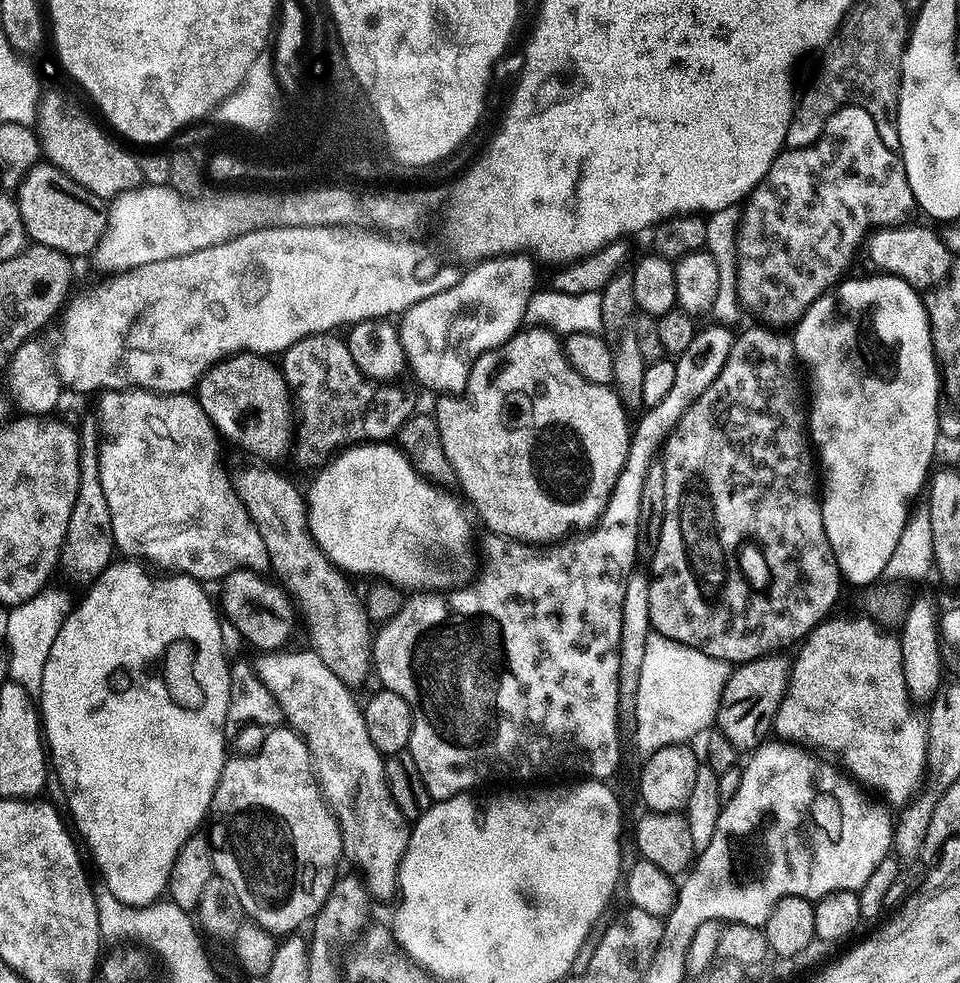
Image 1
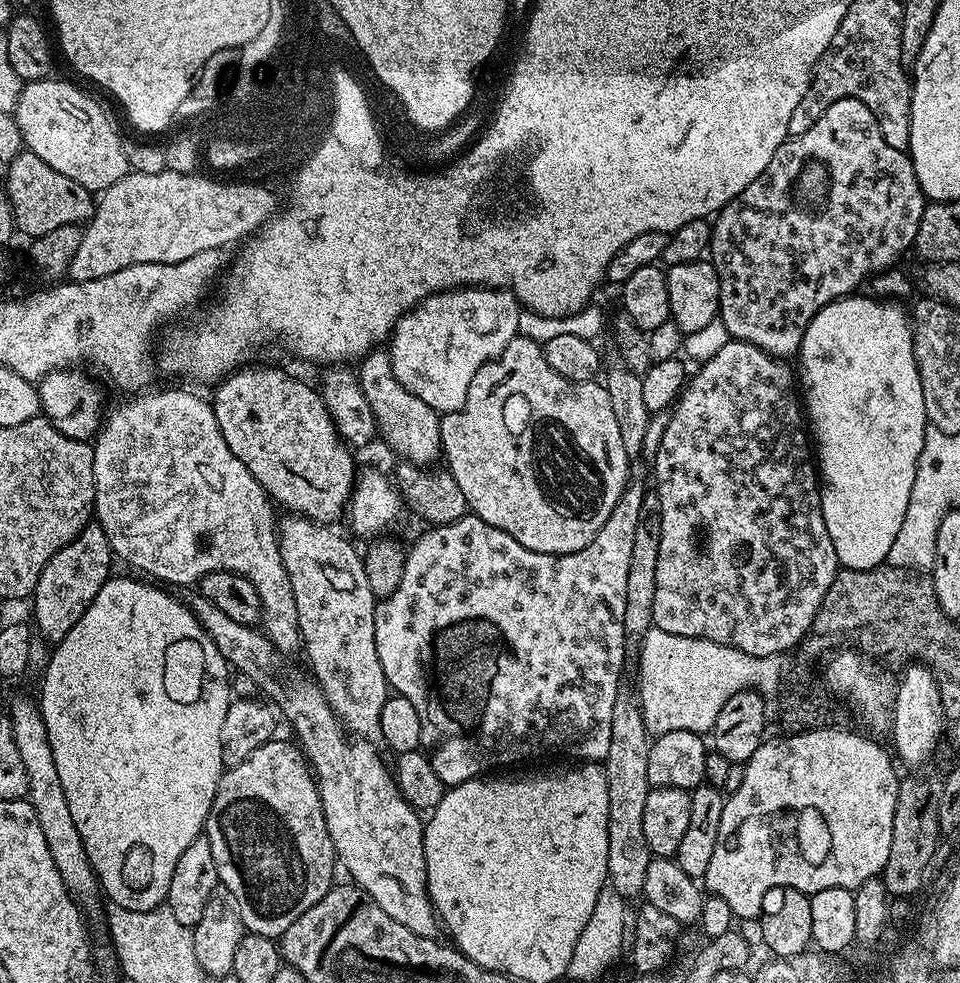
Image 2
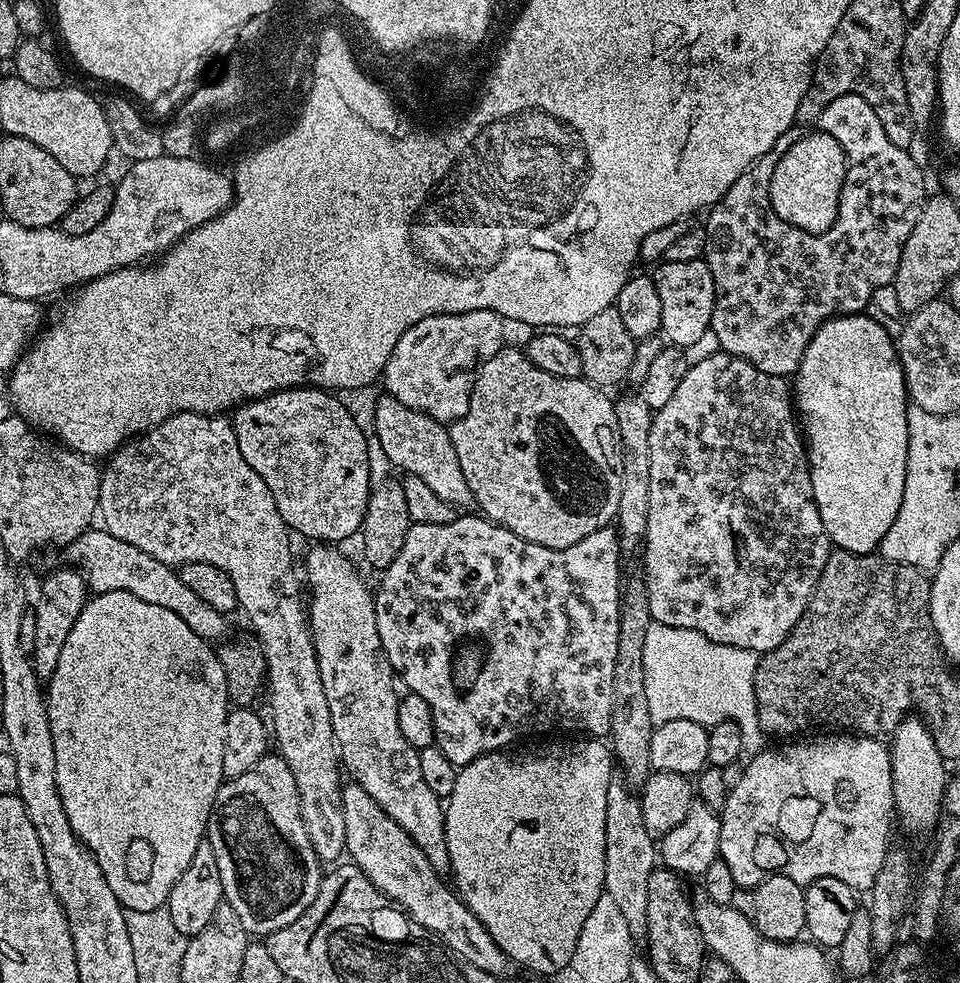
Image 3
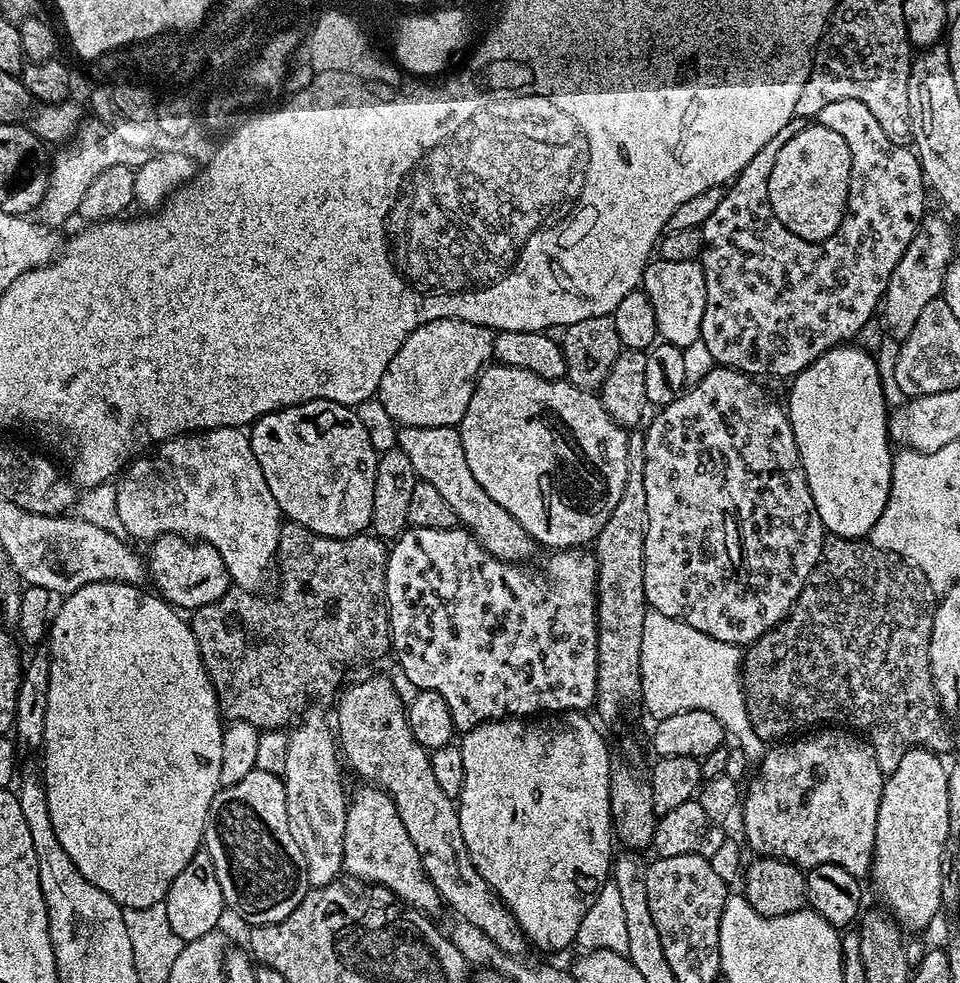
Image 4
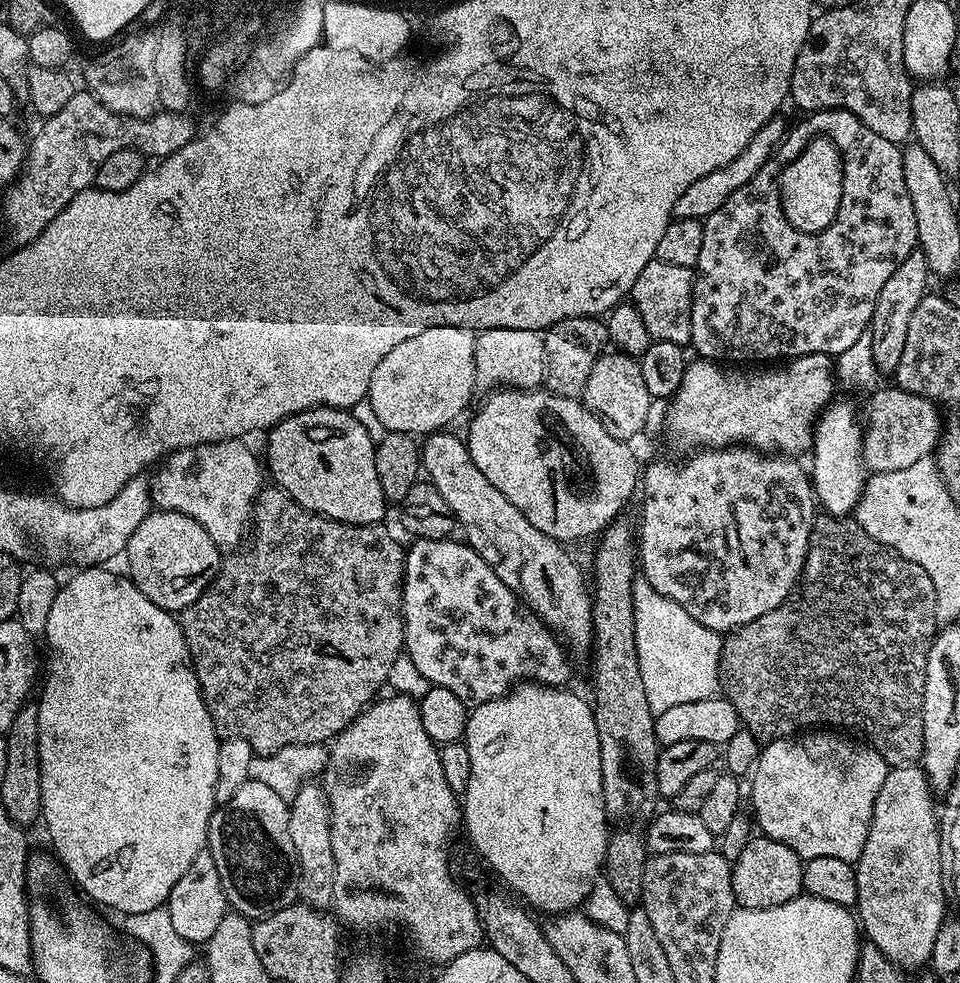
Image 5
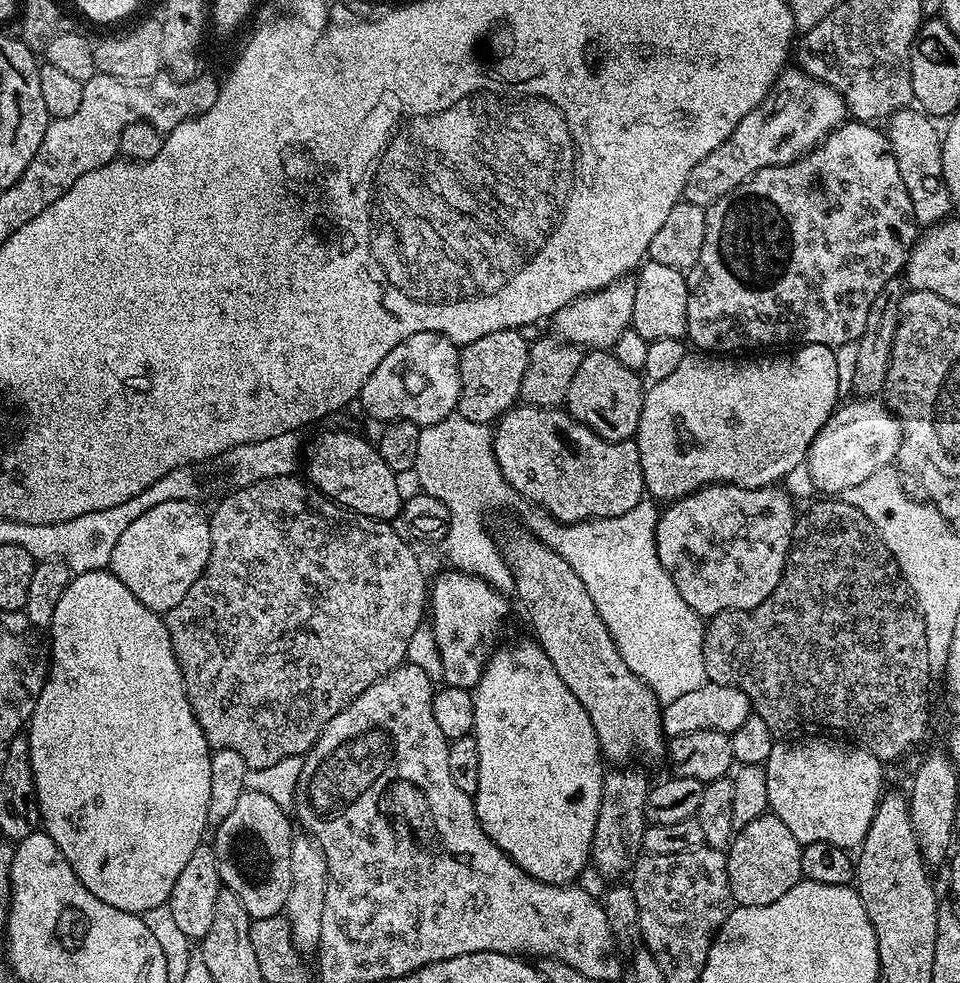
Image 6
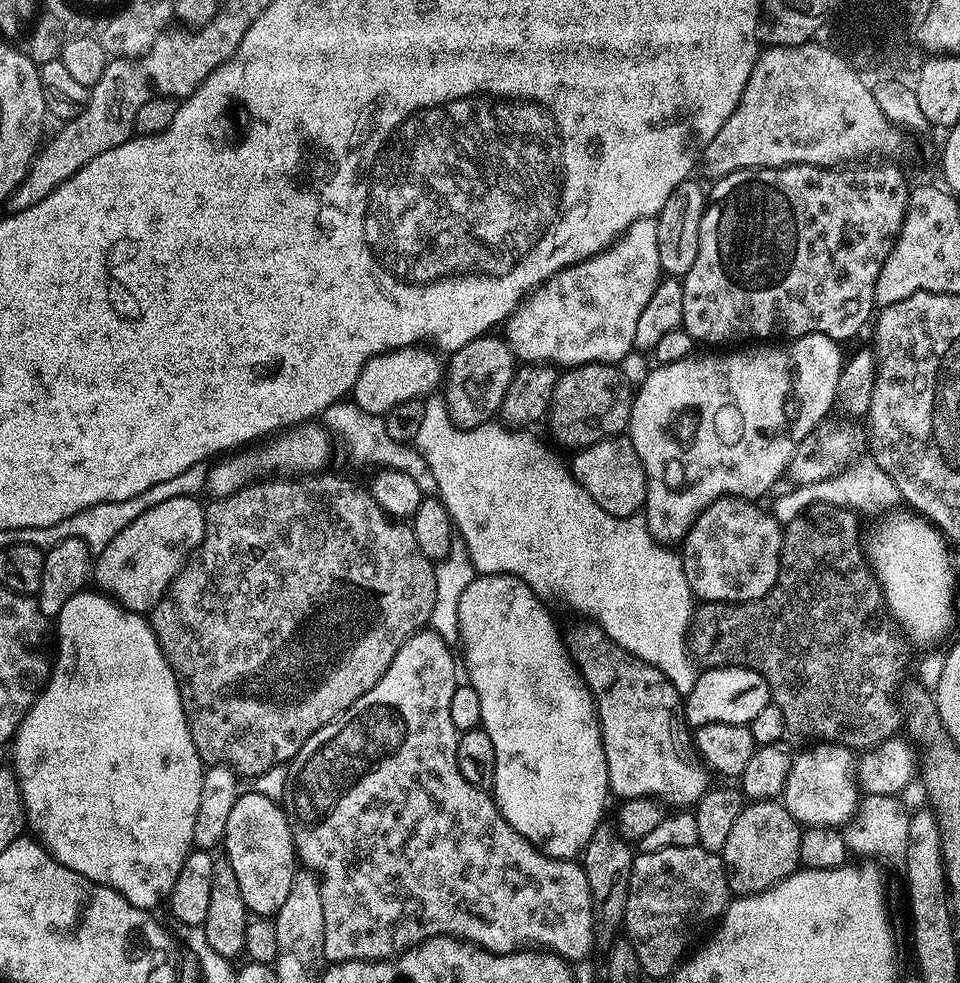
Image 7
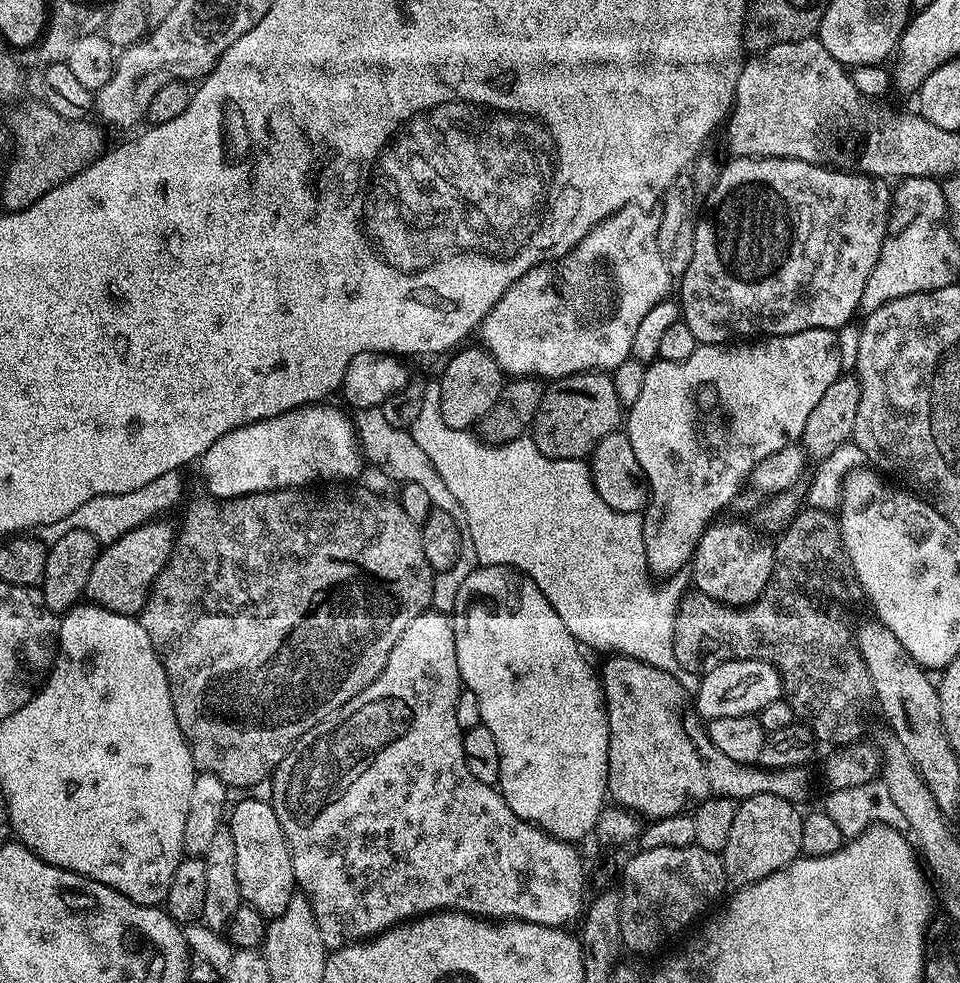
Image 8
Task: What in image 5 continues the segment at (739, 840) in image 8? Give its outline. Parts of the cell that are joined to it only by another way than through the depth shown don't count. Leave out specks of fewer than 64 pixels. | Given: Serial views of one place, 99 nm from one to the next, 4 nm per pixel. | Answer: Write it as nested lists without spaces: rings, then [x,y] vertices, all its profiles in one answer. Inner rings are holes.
[[[763,834],[753,835],[746,850],[742,850],[742,854],[738,854],[731,865],[732,885],[739,907],[782,906],[804,892],[804,861],[798,854],[794,854],[794,850],[790,850],[790,846],[782,846],[782,842]]]

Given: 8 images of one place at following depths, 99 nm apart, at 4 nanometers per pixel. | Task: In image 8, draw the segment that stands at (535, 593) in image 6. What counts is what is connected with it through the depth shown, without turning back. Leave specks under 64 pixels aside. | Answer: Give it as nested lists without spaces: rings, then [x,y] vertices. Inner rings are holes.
[[[612,654],[607,659],[598,675],[608,715],[608,796],[617,805],[632,809],[644,818],[659,818],[679,816],[687,804],[695,806],[711,796],[725,796],[737,802],[758,794],[797,799],[796,795],[804,788],[803,767],[768,771],[726,758],[710,742],[705,725],[696,714],[693,697],[666,670],[658,670],[633,656]]]

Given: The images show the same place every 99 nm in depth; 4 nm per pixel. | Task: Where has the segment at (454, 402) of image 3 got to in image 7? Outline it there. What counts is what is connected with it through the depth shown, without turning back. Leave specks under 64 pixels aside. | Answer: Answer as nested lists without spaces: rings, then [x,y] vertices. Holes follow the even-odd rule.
[[[409,346],[396,348],[393,352],[384,352],[380,356],[370,358],[366,366],[362,366],[362,374],[358,374],[358,382],[352,387],[351,399],[362,410],[375,416],[384,416],[399,404],[419,401],[437,391],[442,384],[442,360],[428,346]]]

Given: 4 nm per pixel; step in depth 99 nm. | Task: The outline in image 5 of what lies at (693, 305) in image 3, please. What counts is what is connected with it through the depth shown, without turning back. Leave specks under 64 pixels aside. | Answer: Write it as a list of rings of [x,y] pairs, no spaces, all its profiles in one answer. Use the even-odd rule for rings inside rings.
[[[652,259],[638,274],[630,293],[630,303],[642,314],[646,330],[650,330],[653,340],[674,342],[681,346],[692,343],[690,334],[690,314],[692,313],[693,269],[674,266],[670,262]]]

